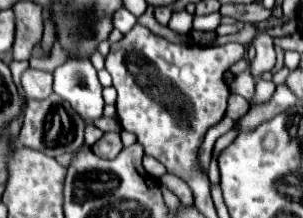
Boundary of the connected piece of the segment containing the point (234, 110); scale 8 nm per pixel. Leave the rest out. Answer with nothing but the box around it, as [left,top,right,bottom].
[227,95,249,121]

